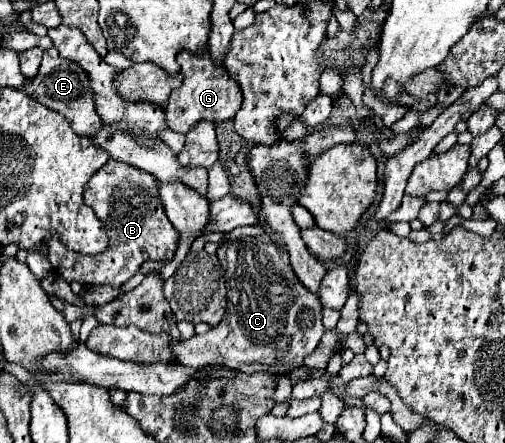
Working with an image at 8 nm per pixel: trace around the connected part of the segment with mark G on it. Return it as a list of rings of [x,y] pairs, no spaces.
[[[205,46],[205,52],[181,50],[177,56],[177,62],[181,64],[183,84],[169,94],[169,102],[165,108],[165,118],[169,120],[169,130],[187,134],[189,128],[195,126],[199,120],[211,120],[211,122],[219,124],[237,114],[237,110],[241,108],[241,100],[243,100],[241,88],[227,74],[223,64],[213,64],[213,58],[209,56],[209,46]]]

